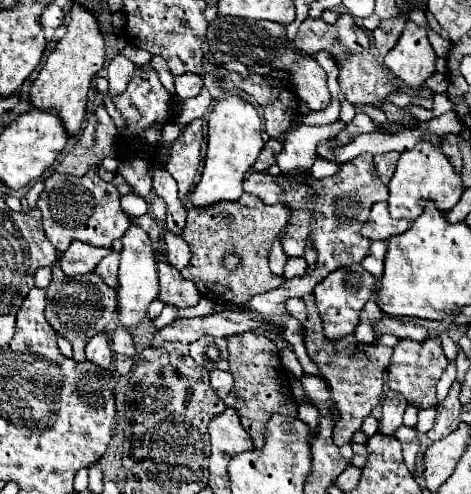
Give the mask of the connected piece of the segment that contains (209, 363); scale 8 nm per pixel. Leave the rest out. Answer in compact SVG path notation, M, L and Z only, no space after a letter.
M200 337L200 341L190 343L190 357L206 371L230 369L226 339L220 337Z

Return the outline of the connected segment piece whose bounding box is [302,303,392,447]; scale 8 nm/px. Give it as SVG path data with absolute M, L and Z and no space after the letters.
M310 303L306 305L306 315L308 321L302 325L302 335L304 335L304 347L308 351L308 357L318 365L322 375L326 377L332 399L336 401L336 407L340 411L340 421L336 423L332 431L332 441L342 447L350 443L352 435L362 427L364 417L372 413L372 409L378 405L382 393L384 393L384 375L390 365L392 349L378 345L378 343L360 343L356 341L354 335L348 335L340 341L328 341L320 333L320 317L316 317L316 305Z

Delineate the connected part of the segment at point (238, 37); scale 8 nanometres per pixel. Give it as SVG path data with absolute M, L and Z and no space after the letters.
M216 17L214 21L208 23L206 41L208 41L210 55L212 55L212 63L216 61L218 65L224 65L228 61L240 61L246 67L272 65L276 69L290 71L292 85L296 83L300 99L312 111L322 111L332 101L332 95L326 87L324 69L316 61L312 61L312 57L304 57L302 53L296 53L284 41L284 27L276 25L274 21L254 21L254 19L240 19L240 17Z

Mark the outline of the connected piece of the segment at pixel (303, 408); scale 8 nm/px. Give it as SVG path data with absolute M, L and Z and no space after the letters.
M298 405L298 419L308 425L308 429L310 429L308 441L312 441L316 435L316 429L318 429L318 409L312 405Z

